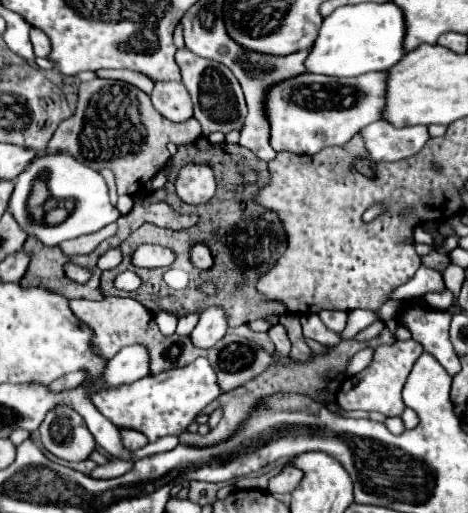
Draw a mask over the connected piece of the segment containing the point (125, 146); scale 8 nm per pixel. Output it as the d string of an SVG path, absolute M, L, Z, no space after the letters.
M97 78L81 82L77 110L59 124L47 152L67 150L93 170L113 170L118 194L133 195L165 166L165 160L169 158L167 142L191 142L199 136L203 136L203 132L195 118L175 124L153 108L143 90L127 82Z

